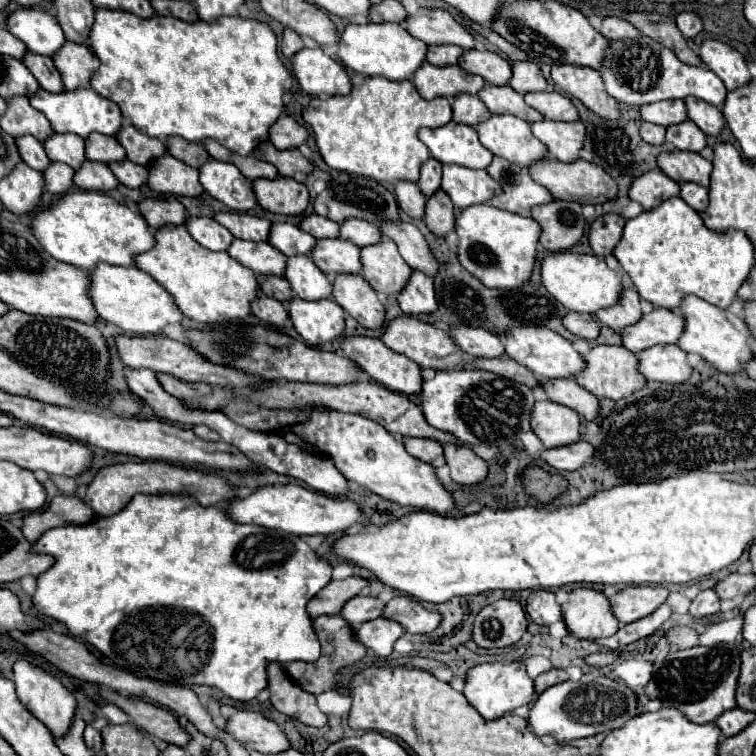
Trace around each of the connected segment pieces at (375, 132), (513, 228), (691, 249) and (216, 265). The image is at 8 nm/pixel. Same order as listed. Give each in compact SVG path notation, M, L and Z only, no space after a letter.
M367 76L365 82L361 86L353 86L347 96L329 96L325 100L313 98L303 110L303 120L311 126L317 150L329 168L367 176L377 182L417 182L419 168L429 158L429 150L423 142L419 142L417 130L421 126L437 128L447 124L451 120L451 102L443 96L437 96L437 100L423 100L409 80L393 82L385 76Z
M475 204L459 210L455 232L459 236L457 258L461 266L487 284L487 288L519 288L529 280L541 234L533 218L499 210L491 204Z
M679 196L627 220L613 256L629 274L639 296L667 310L675 310L685 294L695 294L717 308L727 308L755 266L753 244L745 232L711 232Z
M163 226L155 232L155 248L135 256L135 266L157 280L191 320L203 324L239 322L251 314L249 302L259 294L257 276L227 252L211 252L197 244L185 226Z

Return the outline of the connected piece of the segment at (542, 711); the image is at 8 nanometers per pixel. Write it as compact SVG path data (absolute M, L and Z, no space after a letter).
M583 674L583 678L577 682L567 680L541 692L529 710L527 724L537 736L551 736L559 744L565 744L577 738L621 728L631 716L635 716L635 706L637 698L627 686L607 676Z

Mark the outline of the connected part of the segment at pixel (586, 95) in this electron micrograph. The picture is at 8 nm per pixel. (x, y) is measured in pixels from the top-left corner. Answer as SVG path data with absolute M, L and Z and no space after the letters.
M555 64L551 68L551 78L561 90L581 100L589 110L593 110L601 118L619 118L617 100L605 94L605 86L597 70L575 64Z

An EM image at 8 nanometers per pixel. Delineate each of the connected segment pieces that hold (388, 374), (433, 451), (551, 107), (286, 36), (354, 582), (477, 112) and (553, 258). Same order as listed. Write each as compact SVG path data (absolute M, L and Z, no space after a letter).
M345 336L341 338L341 350L343 354L353 360L363 372L367 372L375 382L383 384L389 390L401 392L401 394L419 394L421 392L421 374L419 374L419 366L409 360L403 354L393 352L391 348L387 348L379 338L367 338L367 336Z
M403 438L405 450L431 464L431 466L443 466L445 464L445 456L443 456L443 446L437 440L429 440L429 438Z
M543 90L543 92L527 92L523 94L525 102L539 110L545 118L549 120L579 120L579 114L577 114L577 108L573 106L571 98L559 94L557 90Z
M291 28L283 30L283 40L281 40L281 52L285 58L291 58L295 52L299 52L303 48L303 42L299 38L297 32L293 32Z
M351 576L345 580L333 580L327 584L327 588L323 588L307 604L307 612L311 614L311 618L317 618L321 614L339 614L341 608L345 606L345 602L351 600L353 596L361 594L361 590L367 586L369 586L369 580L361 578L361 576Z
M455 96L453 98L453 122L477 126L491 116L487 106L477 96Z
M573 252L547 254L541 260L541 282L547 292L551 292L551 296L555 296L555 300L559 300L567 310L587 314L595 314L599 308L613 306L623 290L621 274L609 270L607 264L597 256L583 256Z

